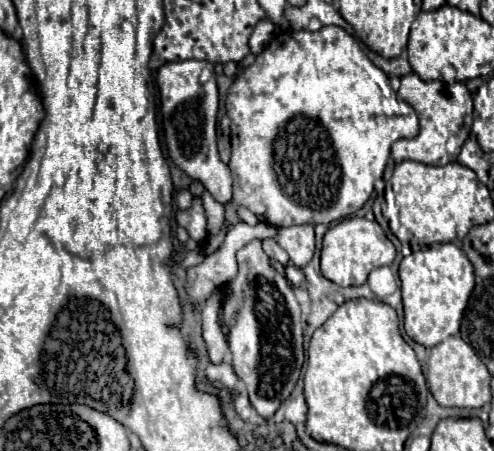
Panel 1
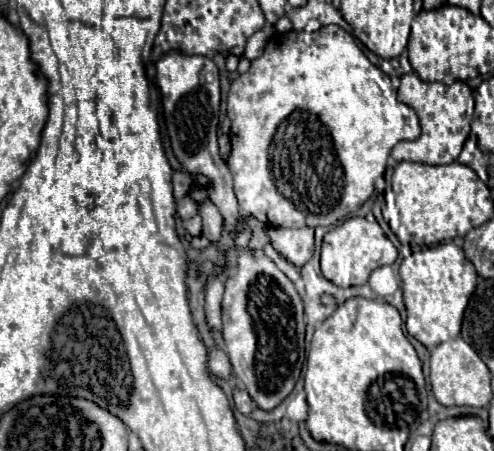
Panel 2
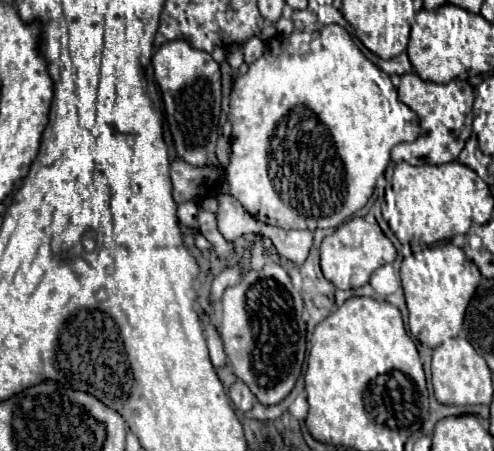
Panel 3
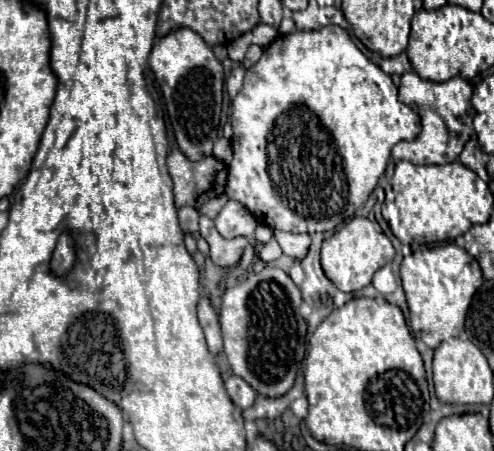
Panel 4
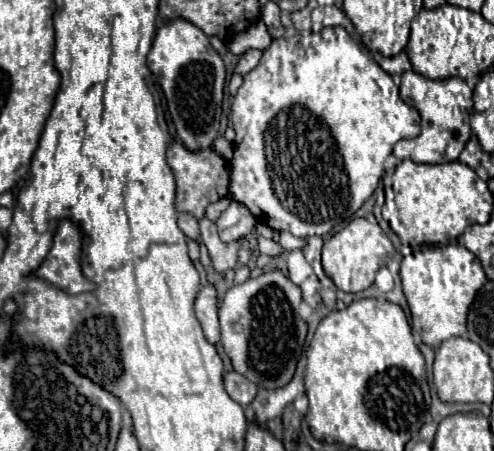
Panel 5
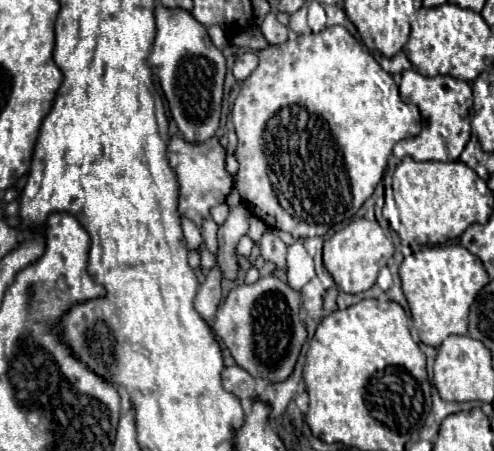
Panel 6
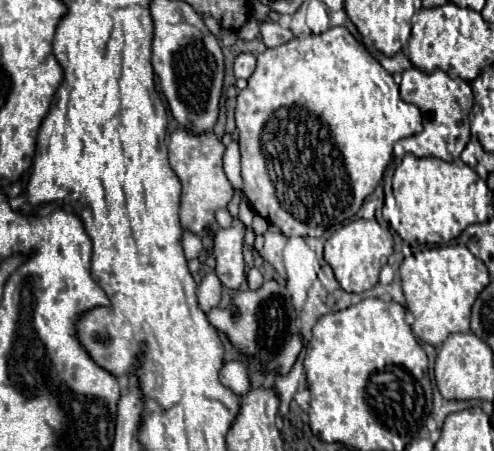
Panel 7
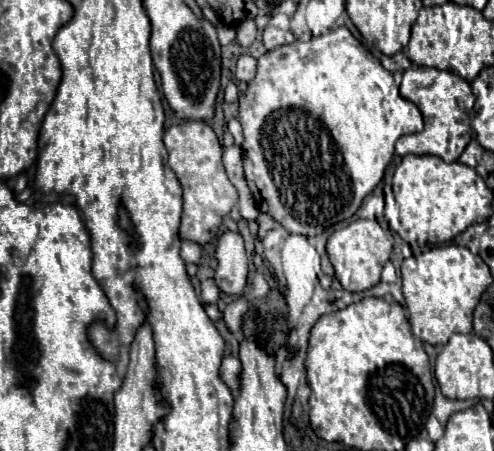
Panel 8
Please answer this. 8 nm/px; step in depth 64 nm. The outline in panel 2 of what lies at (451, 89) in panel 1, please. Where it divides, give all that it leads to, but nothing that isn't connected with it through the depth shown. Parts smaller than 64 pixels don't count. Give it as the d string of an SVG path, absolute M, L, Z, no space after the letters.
M414 72L402 76L398 88L398 100L412 106L420 118L422 134L416 140L402 140L392 148L392 158L396 162L422 162L422 164L452 164L458 160L460 150L470 134L470 122L474 112L472 90L464 82L454 82L450 86L442 82L424 82Z

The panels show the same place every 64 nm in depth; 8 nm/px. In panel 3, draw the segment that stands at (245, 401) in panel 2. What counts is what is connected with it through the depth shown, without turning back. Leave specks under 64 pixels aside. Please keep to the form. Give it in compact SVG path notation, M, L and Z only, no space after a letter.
M240 380L230 388L230 398L242 412L248 412L254 406L254 400L256 400L252 396L252 392L248 390L248 386L244 382L240 382Z

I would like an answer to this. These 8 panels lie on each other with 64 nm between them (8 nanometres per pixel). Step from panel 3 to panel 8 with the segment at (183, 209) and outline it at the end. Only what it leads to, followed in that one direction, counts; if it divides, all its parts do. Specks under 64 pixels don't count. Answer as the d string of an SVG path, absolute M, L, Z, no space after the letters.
M182 240L182 258L186 264L190 262L198 262L202 256L202 246L196 244L196 242L190 242L190 240Z

